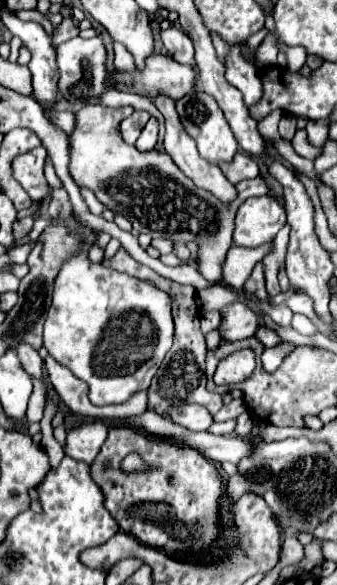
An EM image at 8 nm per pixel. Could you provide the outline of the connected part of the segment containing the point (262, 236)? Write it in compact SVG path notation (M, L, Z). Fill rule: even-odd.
M272 196L248 198L236 214L234 244L256 248L272 242L276 232L286 224L286 210Z

